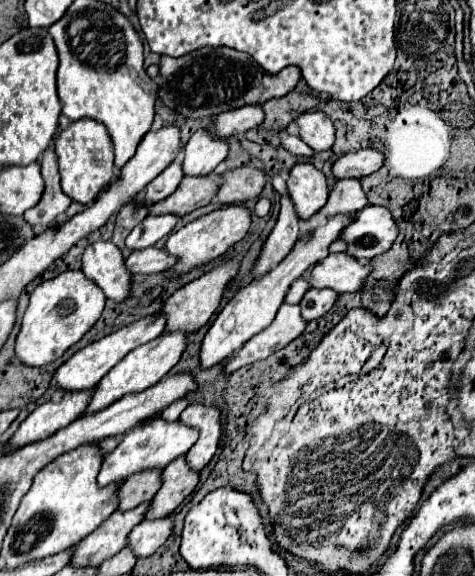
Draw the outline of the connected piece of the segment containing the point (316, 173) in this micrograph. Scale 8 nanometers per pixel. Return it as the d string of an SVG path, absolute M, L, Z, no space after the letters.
M296 162L288 176L288 192L300 218L310 218L328 200L326 176L310 162Z

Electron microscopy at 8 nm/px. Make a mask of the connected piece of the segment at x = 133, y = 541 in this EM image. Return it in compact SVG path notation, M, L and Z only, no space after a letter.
M170 516L158 520L144 520L134 528L134 532L130 532L130 540L126 548L130 548L138 560L152 556L166 542L170 532L172 532Z

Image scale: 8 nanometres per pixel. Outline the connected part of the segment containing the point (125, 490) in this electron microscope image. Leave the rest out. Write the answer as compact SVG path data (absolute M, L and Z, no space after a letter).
M146 470L140 474L134 474L126 480L126 484L120 484L118 488L118 510L134 508L142 502L150 502L152 496L160 488L160 470Z

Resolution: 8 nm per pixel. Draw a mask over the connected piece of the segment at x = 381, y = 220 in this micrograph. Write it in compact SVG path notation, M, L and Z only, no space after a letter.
M366 206L354 212L354 224L346 226L340 240L348 244L346 254L356 260L370 260L386 252L398 236L396 222L388 208Z

